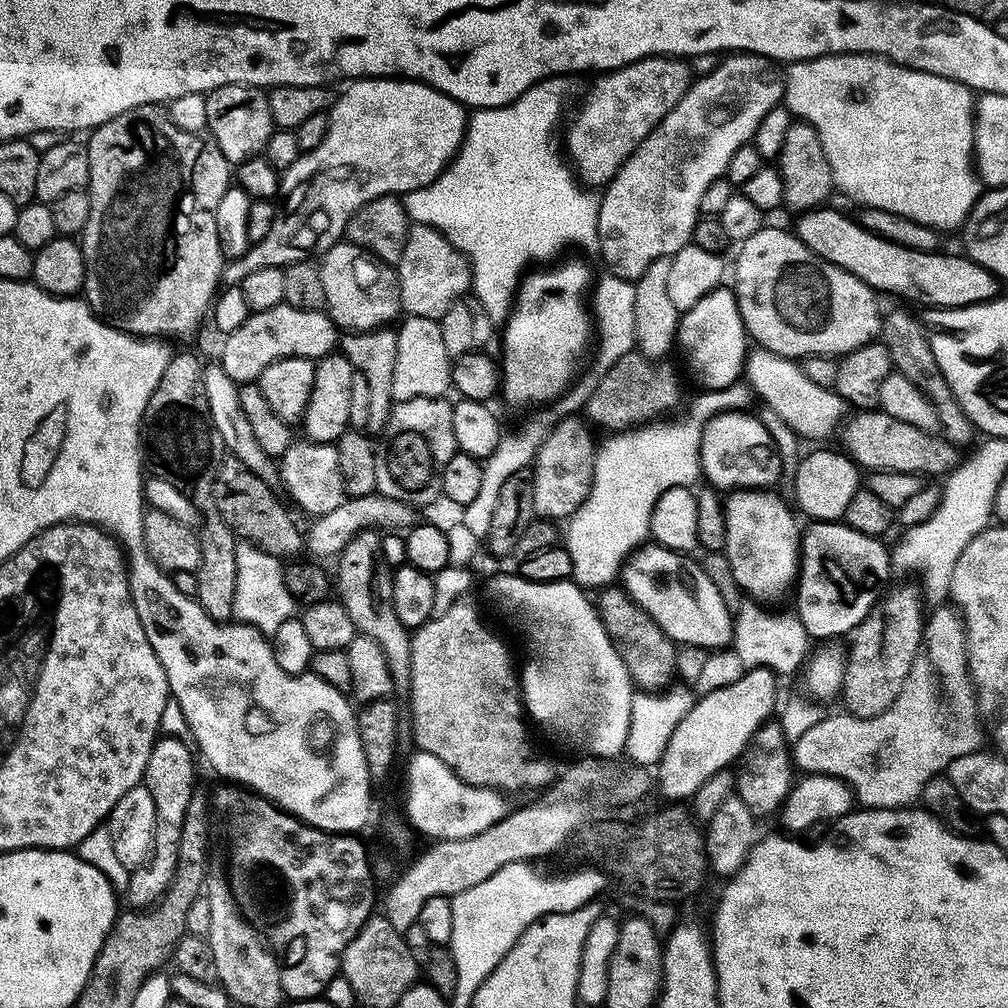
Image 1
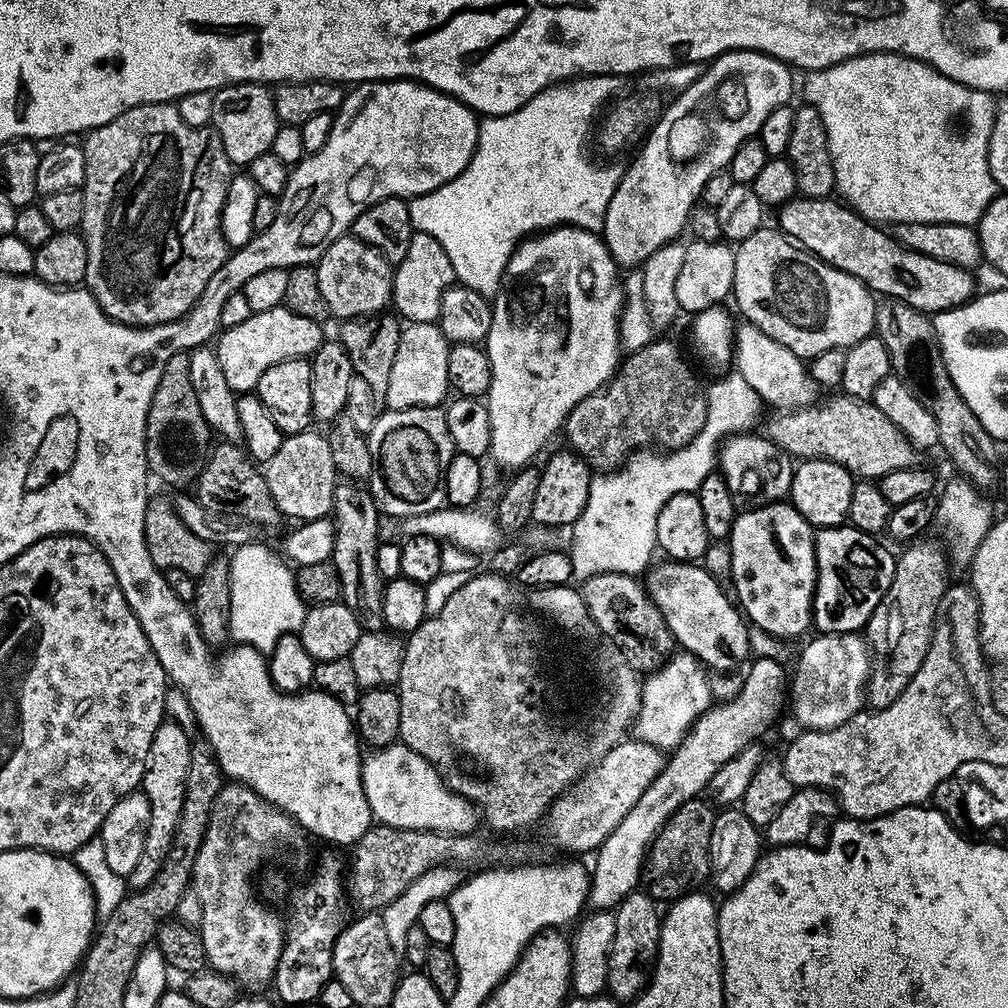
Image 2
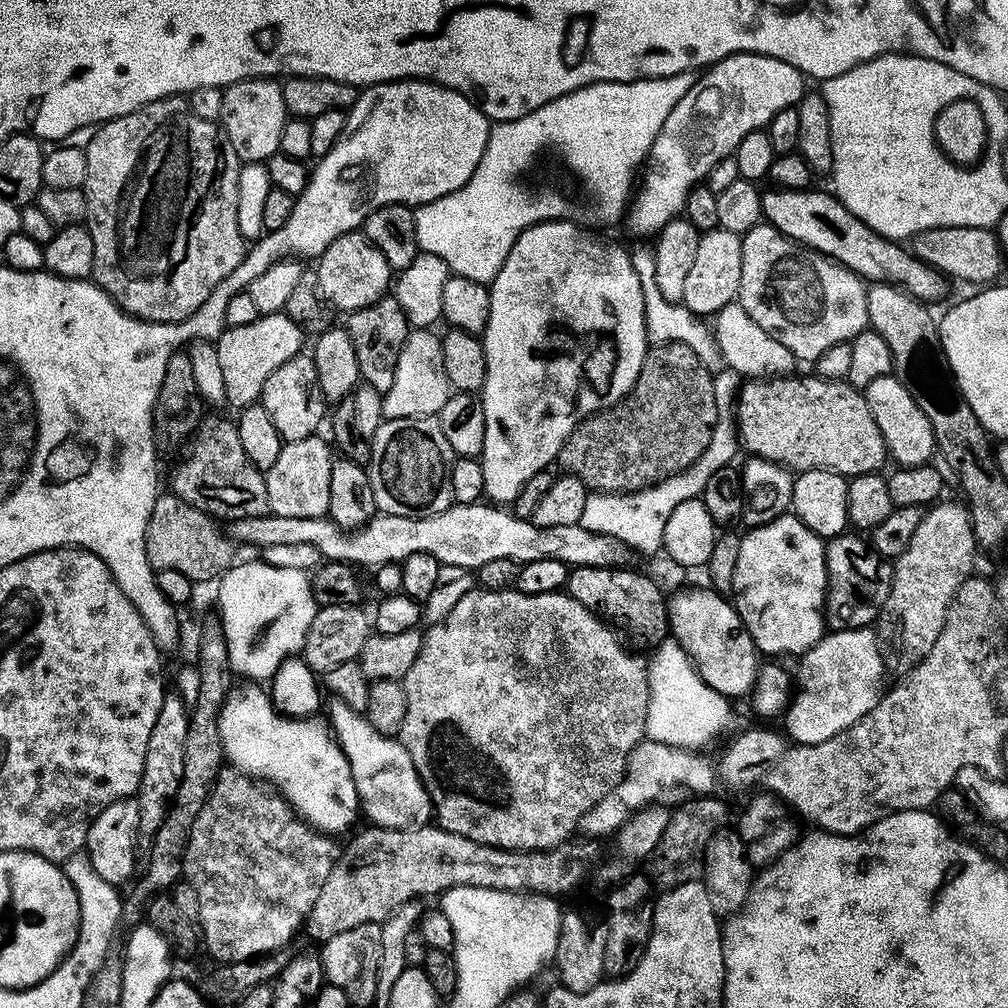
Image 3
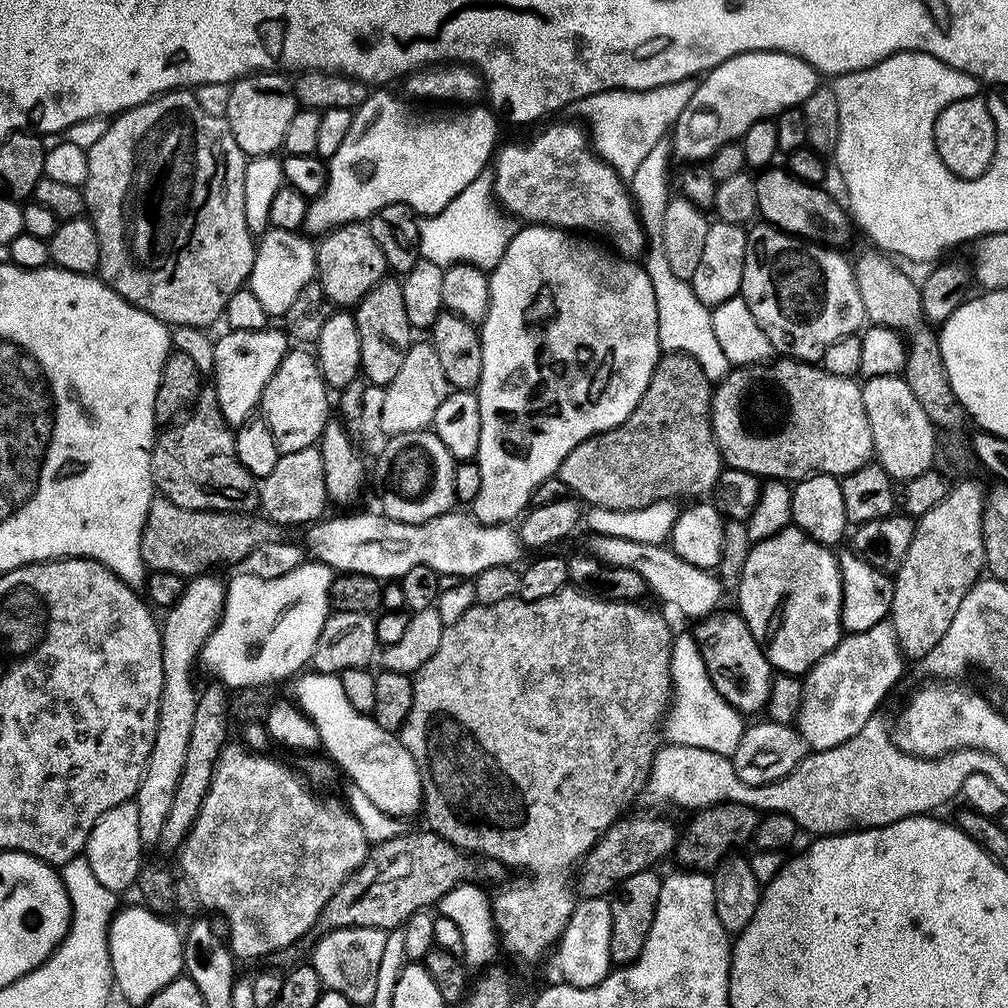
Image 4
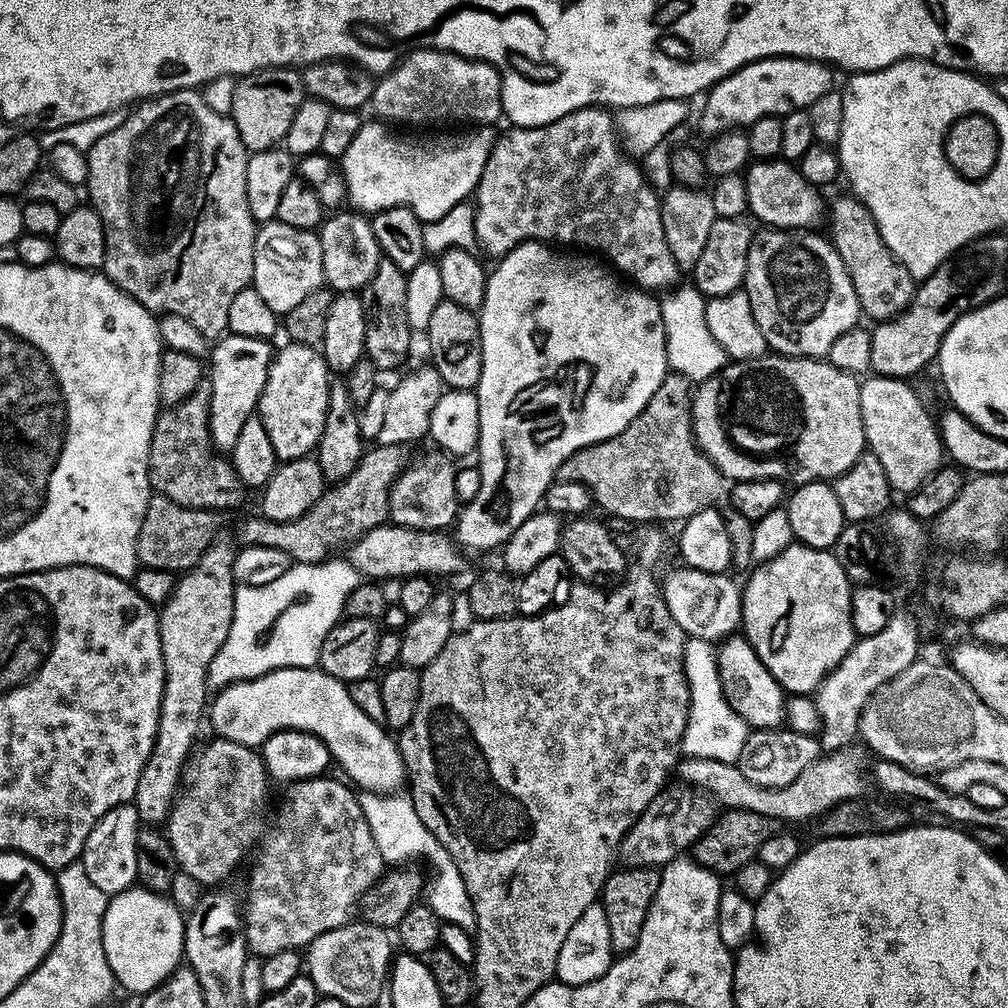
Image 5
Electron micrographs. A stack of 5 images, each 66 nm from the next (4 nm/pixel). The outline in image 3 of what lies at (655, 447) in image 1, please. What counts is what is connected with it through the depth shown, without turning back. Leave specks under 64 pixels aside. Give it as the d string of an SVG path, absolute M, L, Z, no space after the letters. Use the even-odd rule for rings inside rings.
M725 367L714 376L714 398L716 399L716 424L712 428L710 446L696 461L677 476L667 476L647 488L639 488L627 494L589 494L586 498L586 510L582 510L580 525L588 531L600 535L612 535L626 544L633 553L660 552L664 543L666 518L670 518L675 507L681 502L697 499L703 493L710 474L729 467L738 452L738 433L736 421L730 409L735 405L736 397L742 387L742 377L734 369Z

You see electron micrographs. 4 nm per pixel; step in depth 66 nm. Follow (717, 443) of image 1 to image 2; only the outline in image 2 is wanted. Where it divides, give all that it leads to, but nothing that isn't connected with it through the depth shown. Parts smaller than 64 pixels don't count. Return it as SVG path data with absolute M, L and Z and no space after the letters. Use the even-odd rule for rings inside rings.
M737 434L729 436L718 452L718 471L728 482L733 496L749 500L752 506L783 501L792 491L793 457L768 439L767 435Z

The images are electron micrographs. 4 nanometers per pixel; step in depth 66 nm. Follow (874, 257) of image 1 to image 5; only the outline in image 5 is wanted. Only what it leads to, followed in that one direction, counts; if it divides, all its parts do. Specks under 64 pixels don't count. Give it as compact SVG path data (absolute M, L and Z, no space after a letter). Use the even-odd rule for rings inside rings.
M783 158L756 160L743 173L748 195L748 212L769 228L816 230L826 216L826 200L819 196L817 185L802 178L799 167Z

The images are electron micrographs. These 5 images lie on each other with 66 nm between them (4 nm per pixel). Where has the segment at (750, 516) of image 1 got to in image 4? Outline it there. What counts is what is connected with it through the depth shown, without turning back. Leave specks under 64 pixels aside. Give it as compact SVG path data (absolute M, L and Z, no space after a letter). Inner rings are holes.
M795 526L784 528L781 532L774 534L770 538L757 540L753 543L750 554L746 558L746 566L742 566L740 582L734 588L736 600L740 603L738 614L746 622L750 634L754 634L754 638L760 644L760 649L764 652L768 663L772 665L777 673L794 677L808 673L824 655L829 654L830 650L834 650L836 644L839 643L842 637L841 612L843 610L843 582L840 580L840 566L837 557L837 553L831 547L820 544L816 540L811 540L801 528Z

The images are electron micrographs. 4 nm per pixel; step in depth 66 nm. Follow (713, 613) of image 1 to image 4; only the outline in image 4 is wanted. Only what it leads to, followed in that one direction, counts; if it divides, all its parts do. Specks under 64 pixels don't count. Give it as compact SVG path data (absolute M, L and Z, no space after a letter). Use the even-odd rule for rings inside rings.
M735 611L723 612L701 619L695 625L696 630L694 629L694 637L705 660L710 682L713 683L715 690L718 690L718 694L739 713L763 713L768 706L774 669L768 663L754 634L750 634L742 617Z

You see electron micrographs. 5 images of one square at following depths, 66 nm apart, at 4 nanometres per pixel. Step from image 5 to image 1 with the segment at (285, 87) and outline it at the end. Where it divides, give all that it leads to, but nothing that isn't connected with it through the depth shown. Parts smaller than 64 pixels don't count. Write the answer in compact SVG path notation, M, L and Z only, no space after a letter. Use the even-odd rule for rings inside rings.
M227 84L218 86L213 92L205 95L206 132L210 140L217 144L218 150L229 164L235 166L251 156L261 155L268 147L274 125L270 114L268 92L255 88L252 84Z

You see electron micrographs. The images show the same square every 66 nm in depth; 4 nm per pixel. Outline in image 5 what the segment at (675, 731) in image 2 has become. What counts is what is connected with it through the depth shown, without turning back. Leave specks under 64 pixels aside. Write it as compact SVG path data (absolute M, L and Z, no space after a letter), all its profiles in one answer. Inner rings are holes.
M688 638L685 641L684 673L687 676L691 704L681 751L687 757L714 758L733 764L739 761L742 746L745 745L750 729L726 702L718 674L716 653L715 645L704 639Z

